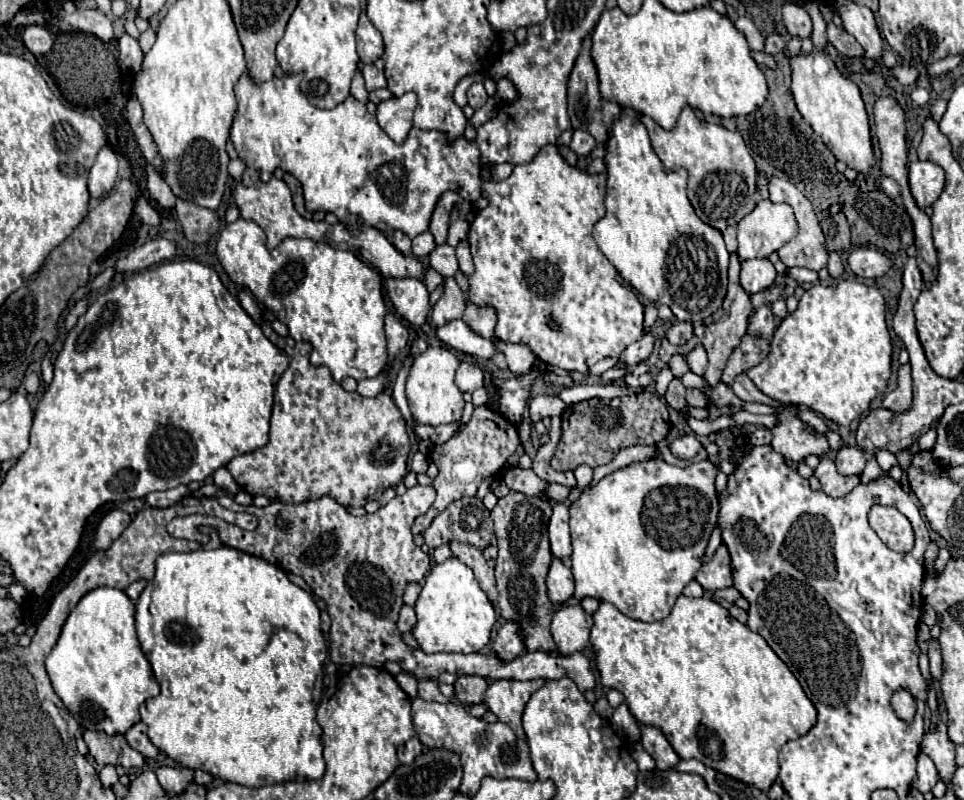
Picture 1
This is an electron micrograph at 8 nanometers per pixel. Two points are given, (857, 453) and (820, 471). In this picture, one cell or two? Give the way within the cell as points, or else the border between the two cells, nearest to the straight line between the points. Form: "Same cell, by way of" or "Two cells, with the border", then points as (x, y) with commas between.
Two cells, with the border (833, 456), (837, 472), (840, 472), (844, 475), (860, 476)

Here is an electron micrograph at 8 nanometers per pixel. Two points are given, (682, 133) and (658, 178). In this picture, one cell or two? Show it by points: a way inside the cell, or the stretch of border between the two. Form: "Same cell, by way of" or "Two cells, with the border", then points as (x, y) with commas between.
Two cells, with the border (643, 123), (646, 126), (651, 146), (659, 160), (663, 163), (665, 172), (676, 172), (680, 169), (687, 171), (687, 192), (691, 201)

